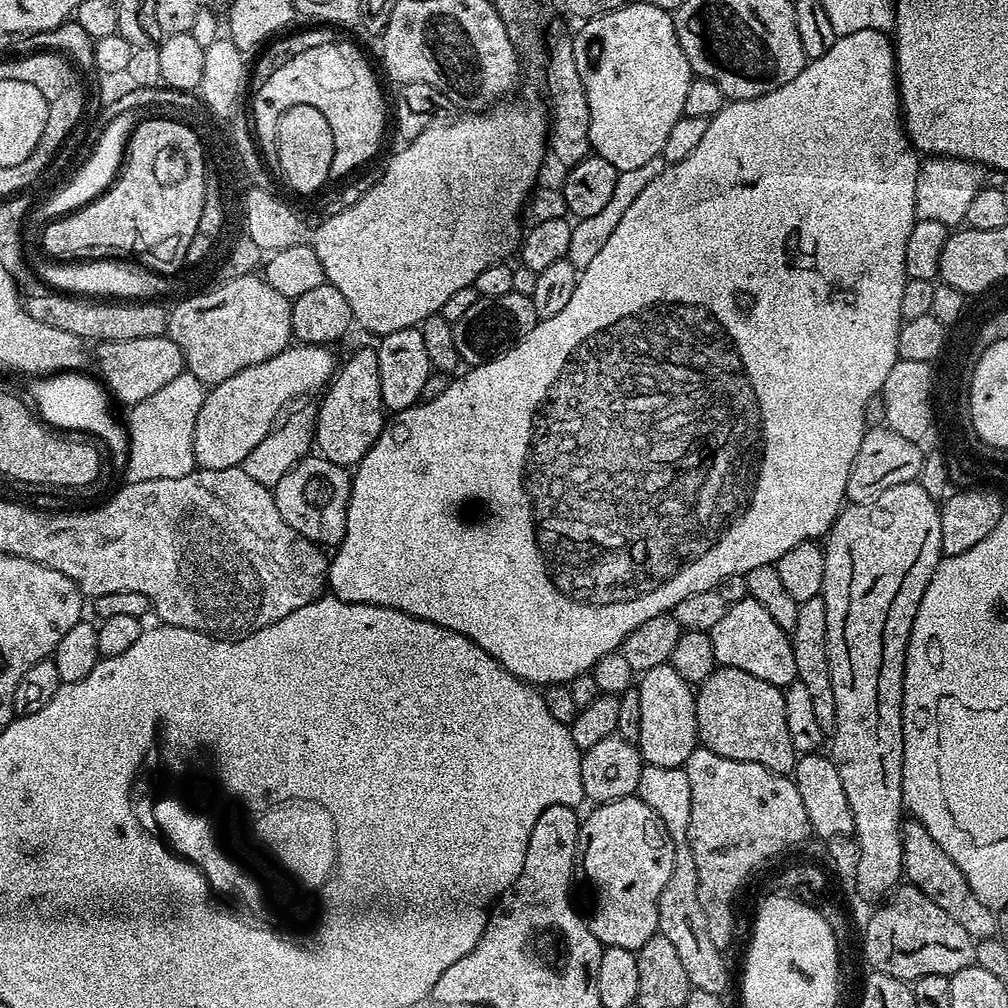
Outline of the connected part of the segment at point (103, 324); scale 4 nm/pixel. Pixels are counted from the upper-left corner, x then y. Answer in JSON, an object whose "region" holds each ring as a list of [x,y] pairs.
{"region":[[[44,290],[39,294],[29,295],[26,307],[28,316],[38,318],[38,322],[46,322],[58,330],[70,330],[70,334],[81,336],[85,342],[103,342],[165,335],[168,330],[168,312],[156,303],[160,302],[101,302],[82,295]]]}

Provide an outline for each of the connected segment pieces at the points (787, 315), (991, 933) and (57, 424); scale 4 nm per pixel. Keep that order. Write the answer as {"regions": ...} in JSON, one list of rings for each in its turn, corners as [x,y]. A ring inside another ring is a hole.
{"regions":[[[[857,30],[854,34],[838,36],[834,46],[830,46],[822,58],[808,60],[798,78],[786,82],[786,86],[758,98],[725,103],[722,111],[708,121],[706,135],[702,142],[698,142],[697,148],[688,157],[682,158],[682,162],[665,166],[662,174],[658,174],[658,178],[654,178],[654,182],[650,182],[650,186],[646,186],[646,190],[634,198],[626,214],[622,214],[618,227],[602,245],[602,251],[593,258],[590,266],[583,268],[577,275],[574,294],[570,303],[562,309],[562,314],[540,320],[534,330],[530,330],[530,334],[526,334],[526,338],[519,340],[513,348],[507,348],[490,362],[469,367],[465,376],[457,375],[449,379],[446,390],[438,398],[425,400],[413,408],[397,412],[385,423],[374,446],[370,446],[370,450],[351,473],[352,489],[346,510],[346,530],[339,544],[335,545],[333,552],[336,553],[331,553],[328,561],[327,591],[351,604],[373,604],[402,610],[426,622],[434,622],[446,630],[454,630],[470,638],[470,642],[482,646],[486,654],[493,656],[502,667],[510,670],[510,674],[527,684],[568,684],[574,678],[591,673],[598,658],[617,651],[630,630],[638,630],[638,626],[642,626],[642,622],[650,622],[650,618],[671,613],[672,608],[682,602],[682,598],[690,598],[690,594],[702,594],[702,590],[719,589],[722,580],[730,575],[745,576],[754,570],[754,566],[775,564],[778,558],[782,558],[782,554],[786,554],[786,550],[802,542],[819,541],[832,527],[845,503],[846,478],[866,431],[866,402],[870,402],[870,398],[877,396],[883,389],[886,374],[890,374],[898,359],[902,290],[909,281],[906,274],[906,242],[910,238],[910,230],[914,230],[917,222],[914,190],[918,186],[921,163],[921,157],[904,130],[900,90],[896,87],[896,49],[888,32]]],[[[911,818],[905,819],[900,830],[900,841],[903,879],[911,887],[922,890],[930,902],[942,906],[942,910],[946,910],[946,914],[950,914],[950,918],[954,918],[954,922],[958,922],[958,926],[962,926],[962,930],[966,930],[973,940],[993,939],[996,936],[996,912],[988,908],[986,902],[974,894],[974,890],[970,890],[970,882],[966,882],[962,870],[958,870],[958,866],[954,866],[952,859],[946,855],[946,850],[942,850],[942,846],[926,834],[926,826]]],[[[63,372],[33,379],[30,386],[30,396],[37,404],[34,406],[35,411],[39,414],[39,417],[53,429],[64,432],[71,432],[70,430],[76,430],[78,432],[75,433],[78,434],[94,434],[99,436],[99,438],[108,446],[108,450],[112,456],[113,464],[120,466],[120,468],[127,467],[129,454],[127,429],[121,421],[119,423],[115,420],[110,408],[111,399],[109,398],[107,391],[103,388],[103,385],[97,379],[93,378],[92,380],[90,377],[84,375],[88,374],[82,372]]]]}

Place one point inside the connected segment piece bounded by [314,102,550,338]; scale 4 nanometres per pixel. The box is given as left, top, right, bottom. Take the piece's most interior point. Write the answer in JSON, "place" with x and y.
{"place":[448,206]}

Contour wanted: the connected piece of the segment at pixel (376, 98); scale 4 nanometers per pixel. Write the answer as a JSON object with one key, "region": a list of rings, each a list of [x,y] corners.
{"region":[[[337,42],[314,46],[314,50],[306,50],[290,58],[286,66],[281,66],[276,73],[270,74],[270,78],[266,78],[266,82],[262,82],[254,95],[256,97],[253,100],[251,97],[250,100],[250,116],[258,116],[258,126],[254,130],[272,128],[278,122],[278,110],[290,106],[314,106],[326,110],[332,128],[336,128],[336,178],[344,178],[347,172],[354,171],[367,156],[372,156],[379,150],[380,143],[384,140],[384,96],[380,93],[380,84],[376,81],[371,66],[352,44]]]}

